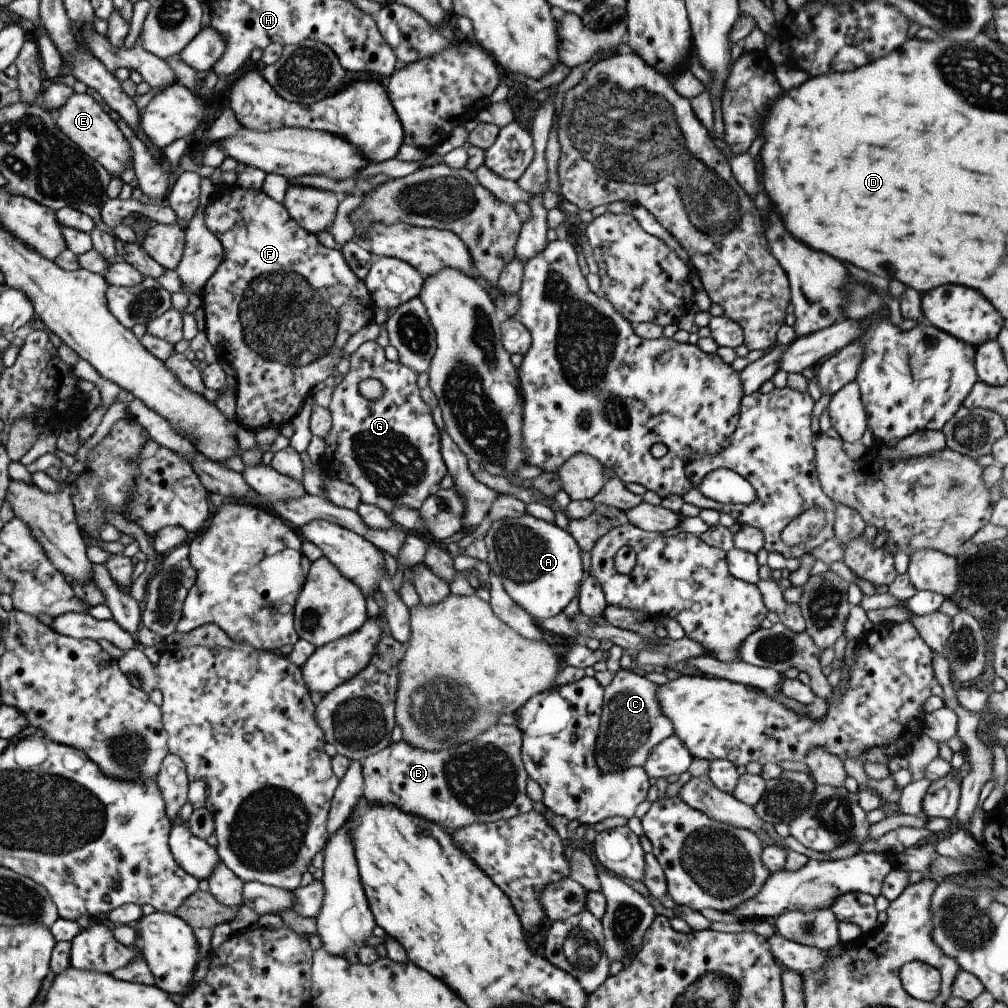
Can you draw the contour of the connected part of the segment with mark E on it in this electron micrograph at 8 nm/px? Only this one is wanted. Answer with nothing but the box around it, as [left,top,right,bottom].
[53,92,132,176]

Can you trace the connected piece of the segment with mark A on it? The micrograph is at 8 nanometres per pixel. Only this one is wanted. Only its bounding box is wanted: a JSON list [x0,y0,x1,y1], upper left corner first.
[487,512,584,619]

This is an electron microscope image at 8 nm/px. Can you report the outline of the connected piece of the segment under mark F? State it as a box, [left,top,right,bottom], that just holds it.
[202,185,375,431]

